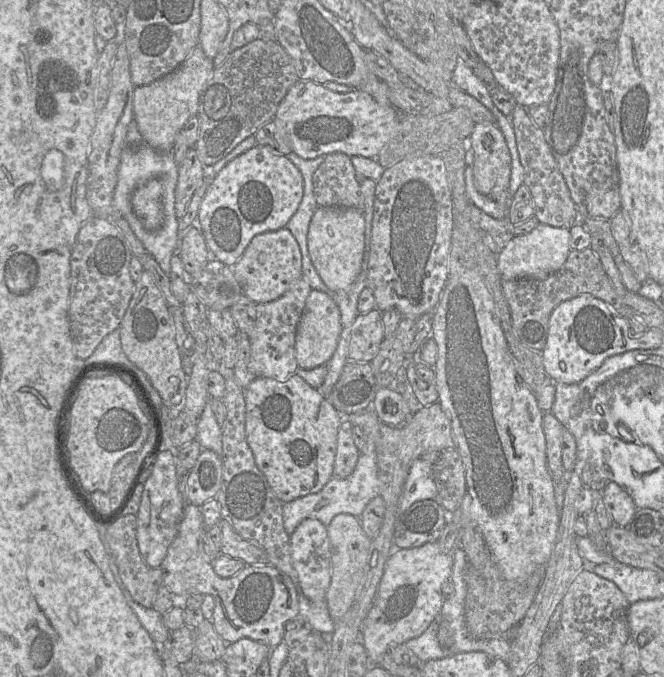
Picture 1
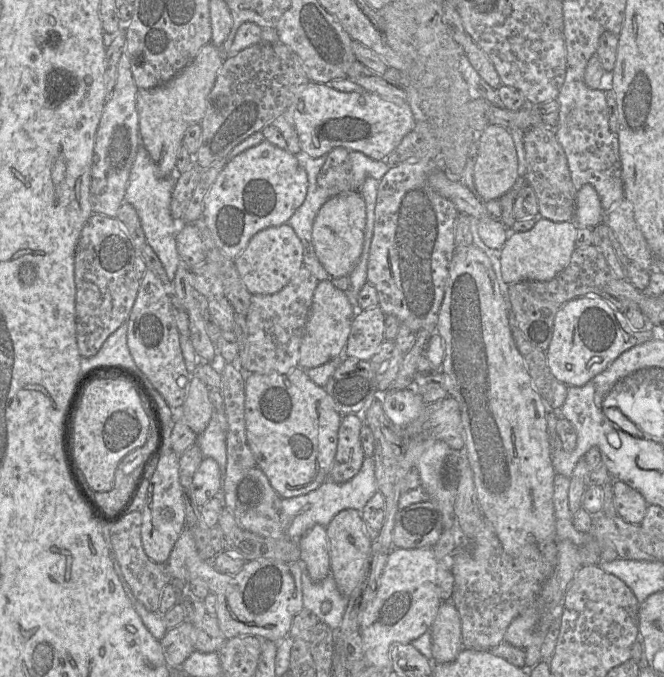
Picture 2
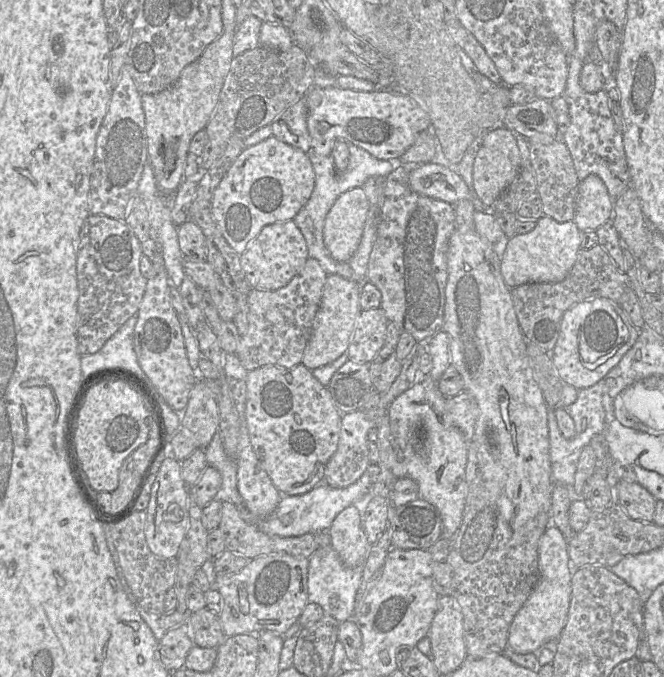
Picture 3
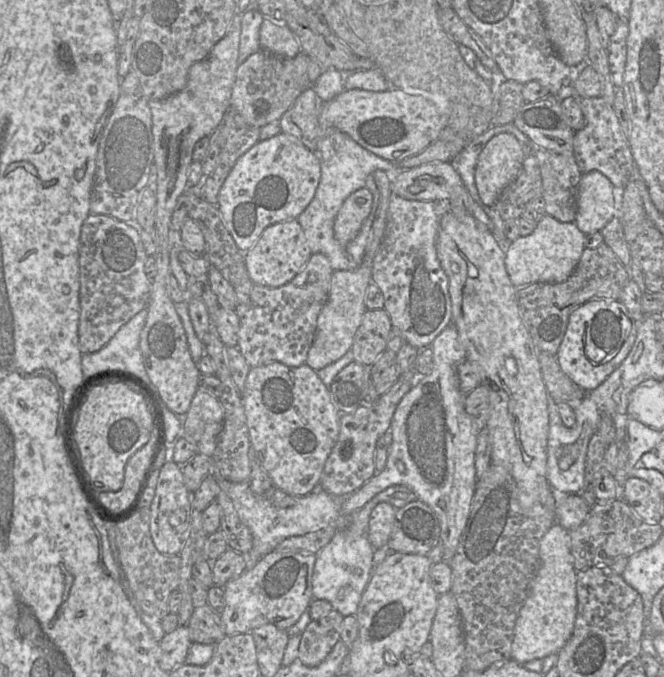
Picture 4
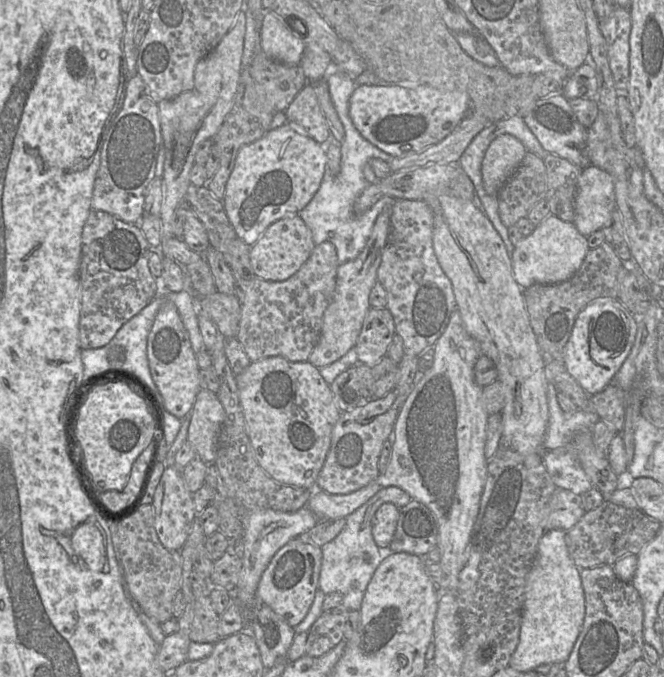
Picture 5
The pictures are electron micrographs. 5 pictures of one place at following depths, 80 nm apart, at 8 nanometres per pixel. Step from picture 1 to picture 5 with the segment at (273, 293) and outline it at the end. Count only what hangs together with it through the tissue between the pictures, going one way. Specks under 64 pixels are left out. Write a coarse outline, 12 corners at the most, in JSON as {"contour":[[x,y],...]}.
{"contour":[[298,214],[272,223],[250,248],[256,277],[285,281],[315,244]]}

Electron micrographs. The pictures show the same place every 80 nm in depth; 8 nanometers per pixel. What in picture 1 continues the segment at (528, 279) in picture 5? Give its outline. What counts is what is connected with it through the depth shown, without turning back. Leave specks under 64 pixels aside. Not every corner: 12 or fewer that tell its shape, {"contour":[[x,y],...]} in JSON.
{"contour":[[538,223],[498,254],[502,280],[545,279],[565,263],[570,229]]}

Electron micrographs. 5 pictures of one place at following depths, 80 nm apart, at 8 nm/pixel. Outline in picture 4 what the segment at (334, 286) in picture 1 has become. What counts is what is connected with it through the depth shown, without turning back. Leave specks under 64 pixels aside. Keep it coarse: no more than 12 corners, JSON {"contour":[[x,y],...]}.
{"contour":[[367,188],[351,193],[333,226],[343,246],[352,241],[371,212]]}

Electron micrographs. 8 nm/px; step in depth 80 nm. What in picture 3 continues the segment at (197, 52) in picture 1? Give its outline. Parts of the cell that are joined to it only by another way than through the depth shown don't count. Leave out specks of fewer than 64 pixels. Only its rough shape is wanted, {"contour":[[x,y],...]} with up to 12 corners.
{"contour":[[224,30],[178,80],[141,94],[158,190],[174,195],[229,73]]}

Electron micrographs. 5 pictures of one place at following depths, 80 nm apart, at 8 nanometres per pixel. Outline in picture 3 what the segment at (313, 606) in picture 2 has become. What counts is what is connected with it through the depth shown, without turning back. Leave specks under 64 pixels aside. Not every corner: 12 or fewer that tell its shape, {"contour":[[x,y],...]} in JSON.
{"contour":[[331,545],[310,557],[308,603],[339,623],[354,619],[363,567]]}

